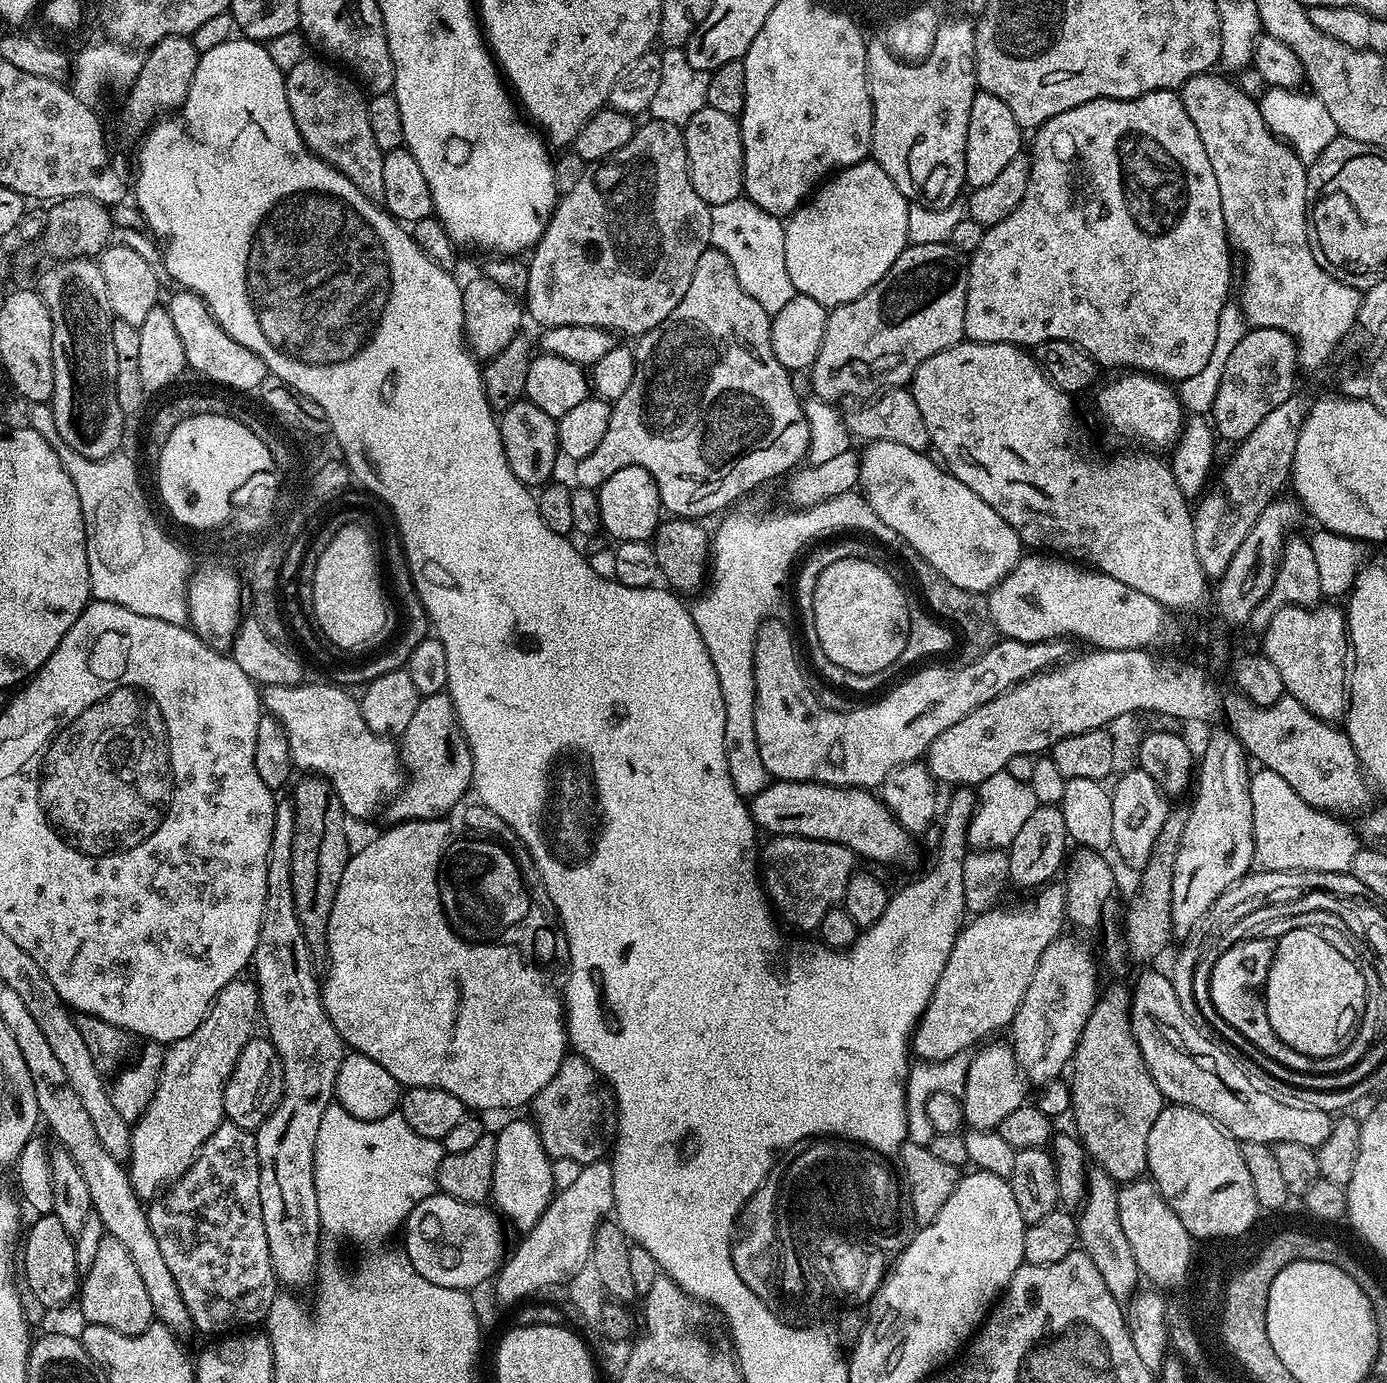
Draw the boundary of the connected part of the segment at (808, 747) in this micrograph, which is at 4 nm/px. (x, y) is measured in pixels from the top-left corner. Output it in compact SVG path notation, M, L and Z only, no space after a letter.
M769 618L760 625L752 663L756 687L754 734L758 738L758 754L762 754L762 766L766 766L769 777L777 780L814 782L839 788L879 789L894 769L919 761L927 753L930 742L934 742L942 730L950 730L954 722L962 722L970 710L998 698L998 694L1010 690L1034 674L1063 664L1070 656L1067 639L1027 644L1026 641L1000 638L994 647L982 654L982 658L961 663L961 668L924 668L914 673L909 680L902 681L893 692L885 691L885 696L877 704L868 704L865 708L853 706L849 712L835 712L823 709L814 698L808 685L809 677L800 669L792 632L776 619Z

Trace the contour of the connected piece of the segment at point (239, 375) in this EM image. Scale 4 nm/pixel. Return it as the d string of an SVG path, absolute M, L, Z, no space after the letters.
M176 290L166 301L166 307L170 320L178 330L178 338L182 338L182 350L186 354L187 367L191 371L193 368L198 375L213 380L213 385L223 386L240 394L247 394L251 388L252 391L259 389L260 383L269 375L262 358L258 358L258 354L254 354L246 346L234 342L234 338L230 338L226 330L222 330L222 326L213 318L212 311L201 296L187 290Z

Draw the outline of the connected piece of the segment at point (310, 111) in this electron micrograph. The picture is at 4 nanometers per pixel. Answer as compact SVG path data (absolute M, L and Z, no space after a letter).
M306 58L286 73L286 102L290 102L290 114L294 114L294 126L302 134L304 145L315 156L322 158L332 168L337 168L366 198L380 202L384 198L382 162L384 153L370 130L366 119L366 92L351 75L345 74L335 63L324 58Z

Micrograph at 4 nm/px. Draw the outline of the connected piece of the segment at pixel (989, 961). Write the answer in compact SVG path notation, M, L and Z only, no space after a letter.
M1049 883L1033 896L1036 897L1021 908L995 906L973 915L961 927L960 933L956 935L954 950L950 950L950 958L946 958L946 970L942 970L942 978L938 978L938 986L934 986L934 994L920 1016L916 1031L912 1033L910 1048L915 1055L916 1052L920 1055L917 1057L921 1061L949 1060L952 1056L967 1053L967 1048L975 1049L975 1044L983 1036L988 1036L999 1028L1007 1029L1011 1025L1046 946L1053 944L1065 931L1068 899L1064 896L1063 883Z

